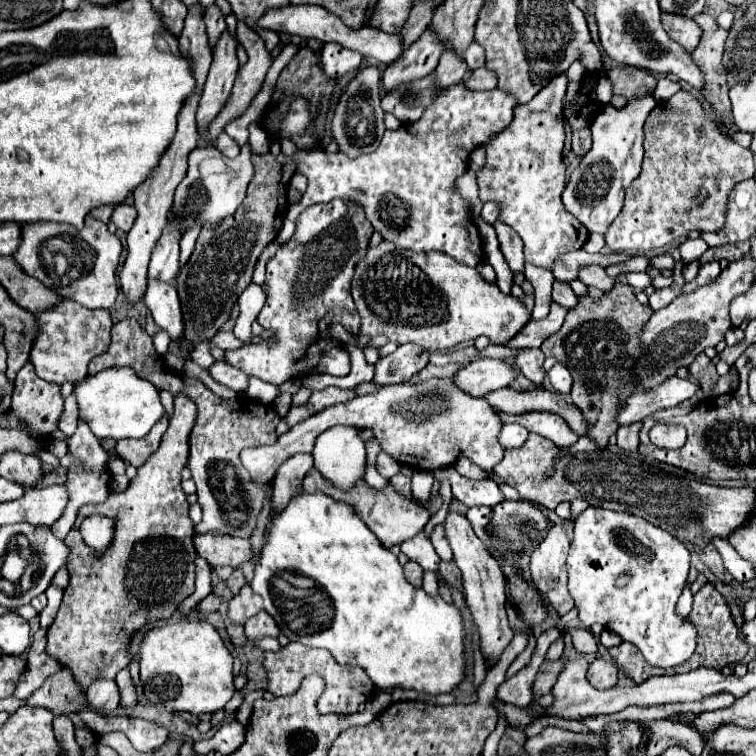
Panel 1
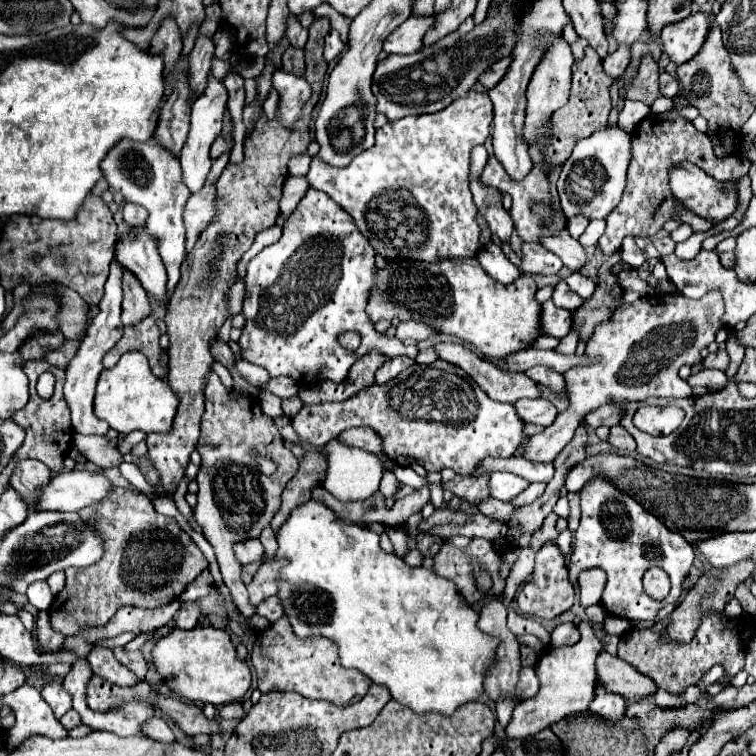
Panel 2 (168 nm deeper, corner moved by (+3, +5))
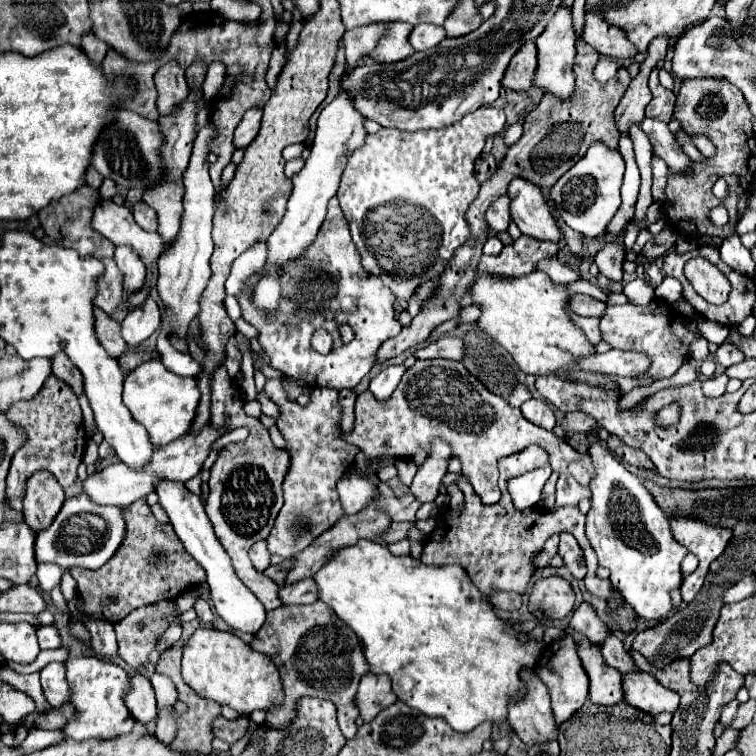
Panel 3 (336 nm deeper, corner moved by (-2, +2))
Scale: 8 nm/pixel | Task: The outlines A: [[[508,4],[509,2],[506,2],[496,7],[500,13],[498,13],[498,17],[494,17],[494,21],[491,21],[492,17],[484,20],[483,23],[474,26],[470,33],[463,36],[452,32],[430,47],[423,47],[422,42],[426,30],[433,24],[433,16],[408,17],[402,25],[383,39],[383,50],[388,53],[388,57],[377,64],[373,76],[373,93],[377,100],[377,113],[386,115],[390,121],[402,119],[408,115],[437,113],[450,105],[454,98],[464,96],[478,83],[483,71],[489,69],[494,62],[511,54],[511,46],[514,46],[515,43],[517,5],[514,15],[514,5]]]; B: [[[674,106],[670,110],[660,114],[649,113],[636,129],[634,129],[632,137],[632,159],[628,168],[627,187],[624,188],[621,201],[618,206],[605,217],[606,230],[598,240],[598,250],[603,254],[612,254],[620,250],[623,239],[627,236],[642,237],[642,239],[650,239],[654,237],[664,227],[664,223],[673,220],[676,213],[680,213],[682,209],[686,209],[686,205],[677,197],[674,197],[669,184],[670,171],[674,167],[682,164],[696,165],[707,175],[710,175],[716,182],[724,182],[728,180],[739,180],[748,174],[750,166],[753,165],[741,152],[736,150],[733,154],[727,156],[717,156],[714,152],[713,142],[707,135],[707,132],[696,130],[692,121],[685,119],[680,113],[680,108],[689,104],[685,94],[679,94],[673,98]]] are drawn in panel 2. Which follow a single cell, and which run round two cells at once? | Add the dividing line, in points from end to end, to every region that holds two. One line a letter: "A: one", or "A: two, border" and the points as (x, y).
A: two, border (423, 47), (409, 54), (392, 53), (388, 56)
B: one

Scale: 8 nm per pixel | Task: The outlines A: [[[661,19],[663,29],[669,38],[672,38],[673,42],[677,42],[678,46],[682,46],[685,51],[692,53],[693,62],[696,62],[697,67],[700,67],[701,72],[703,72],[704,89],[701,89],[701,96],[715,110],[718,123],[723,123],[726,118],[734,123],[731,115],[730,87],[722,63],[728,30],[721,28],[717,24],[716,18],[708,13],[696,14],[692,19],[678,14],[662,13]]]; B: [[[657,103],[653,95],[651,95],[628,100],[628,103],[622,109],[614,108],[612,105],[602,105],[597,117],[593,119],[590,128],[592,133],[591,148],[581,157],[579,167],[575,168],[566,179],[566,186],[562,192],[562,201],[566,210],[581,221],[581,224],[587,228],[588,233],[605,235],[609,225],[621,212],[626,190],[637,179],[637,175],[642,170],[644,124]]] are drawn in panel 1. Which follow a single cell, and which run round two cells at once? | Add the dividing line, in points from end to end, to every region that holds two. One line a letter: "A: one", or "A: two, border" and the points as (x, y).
A: two, border (692, 18), (701, 30), (700, 40), (692, 53)
B: one

